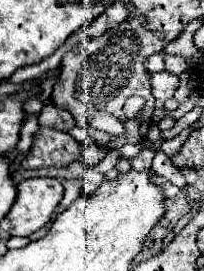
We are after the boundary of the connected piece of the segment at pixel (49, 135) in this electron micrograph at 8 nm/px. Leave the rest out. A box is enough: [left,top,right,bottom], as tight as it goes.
[22,126,81,170]

